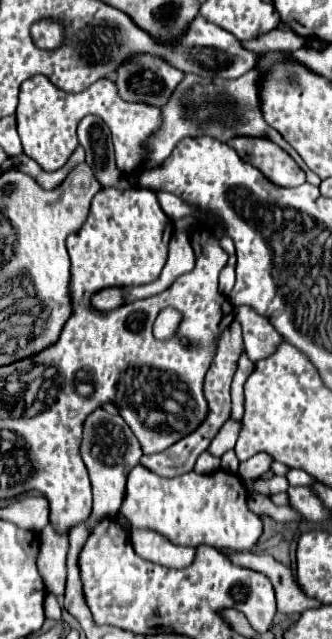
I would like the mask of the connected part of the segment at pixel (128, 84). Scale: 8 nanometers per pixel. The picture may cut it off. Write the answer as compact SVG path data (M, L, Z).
M135 55L135 59L125 63L121 71L117 71L117 87L125 101L141 101L147 105L163 107L169 103L169 97L183 81L183 77L185 75L181 71L169 67L169 63L165 63L163 59L153 59L153 55Z

